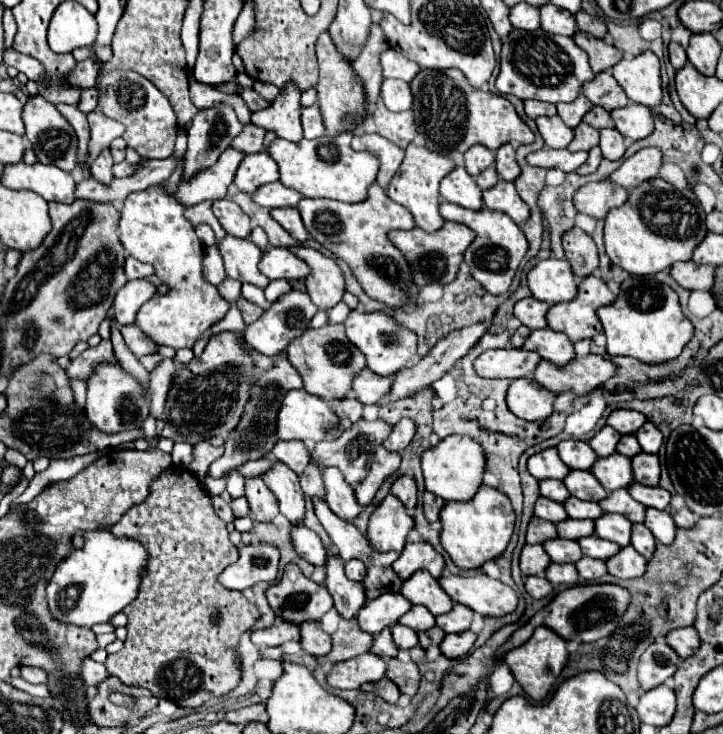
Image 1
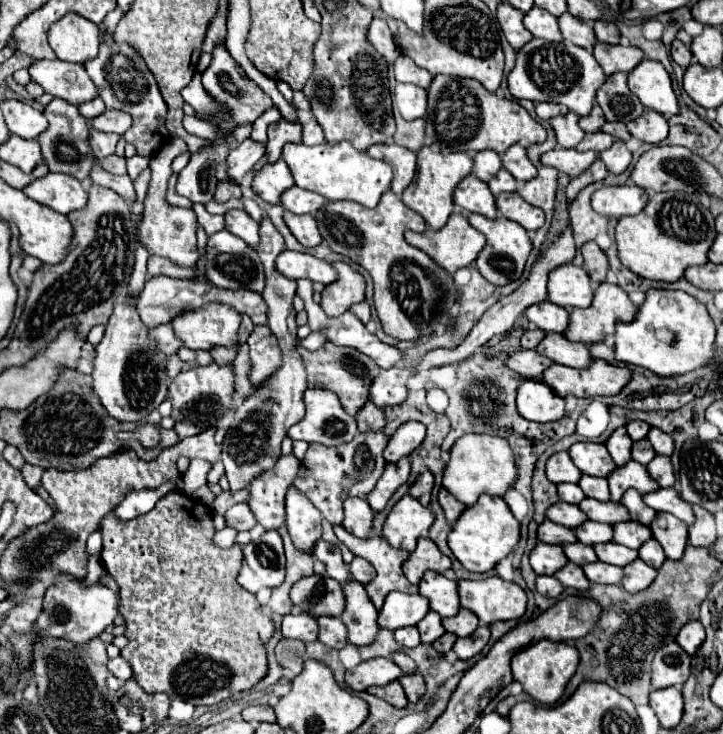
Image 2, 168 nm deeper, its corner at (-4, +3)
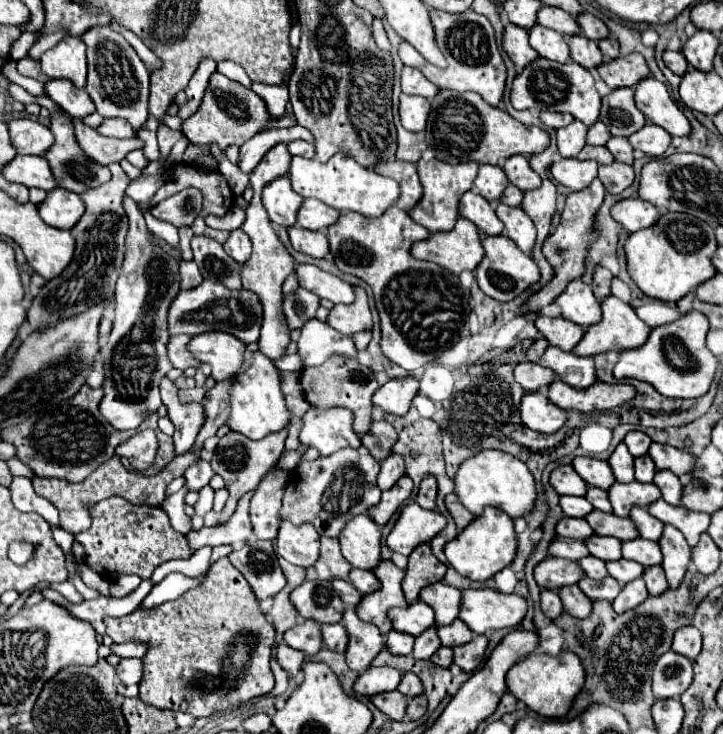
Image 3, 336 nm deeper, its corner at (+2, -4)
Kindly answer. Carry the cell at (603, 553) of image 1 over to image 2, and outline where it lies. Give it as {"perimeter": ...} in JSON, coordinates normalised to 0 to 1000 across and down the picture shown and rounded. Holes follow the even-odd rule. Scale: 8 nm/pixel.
{"perimeter":[[[844,738],[844,741],[824,741],[822,744],[827,760],[838,768],[849,768],[849,771],[858,771],[863,774],[866,768],[877,766],[882,760],[882,749],[871,749],[866,744],[858,744],[852,738]]]}

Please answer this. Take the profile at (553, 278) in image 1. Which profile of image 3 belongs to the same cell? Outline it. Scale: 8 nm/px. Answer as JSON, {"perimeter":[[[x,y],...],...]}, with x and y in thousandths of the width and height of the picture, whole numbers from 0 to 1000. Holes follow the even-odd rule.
{"perimeter":[[[805,380],[788,383],[786,391],[766,407],[766,413],[777,421],[780,435],[805,446],[830,437],[830,413],[819,402],[819,391]]]}

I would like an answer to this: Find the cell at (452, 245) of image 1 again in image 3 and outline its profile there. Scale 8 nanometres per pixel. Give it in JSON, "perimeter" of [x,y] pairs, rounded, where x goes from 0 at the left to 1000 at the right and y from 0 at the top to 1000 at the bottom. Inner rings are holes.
{"perimeter":[[[636,296],[625,315],[600,317],[586,328],[578,328],[567,339],[570,350],[598,356],[617,369],[636,375],[645,366],[658,366],[669,350],[664,334],[664,315],[656,304]]]}

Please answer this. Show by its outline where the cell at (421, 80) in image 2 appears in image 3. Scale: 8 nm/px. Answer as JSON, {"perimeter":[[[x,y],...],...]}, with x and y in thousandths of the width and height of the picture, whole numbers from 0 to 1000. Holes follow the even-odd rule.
{"perimeter":[[[559,91],[556,94],[553,119],[556,119],[556,127],[562,127],[562,129],[581,129],[581,132],[589,132],[589,135],[598,135],[606,127],[606,119],[600,113],[595,113],[573,91]]]}

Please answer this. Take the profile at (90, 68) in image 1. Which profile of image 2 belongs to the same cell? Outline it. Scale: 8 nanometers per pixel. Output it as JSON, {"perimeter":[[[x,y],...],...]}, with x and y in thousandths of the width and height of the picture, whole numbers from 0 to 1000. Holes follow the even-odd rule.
{"perimeter":[[[50,82],[39,95],[44,109],[53,112],[61,125],[97,142],[108,144],[136,131],[133,117],[113,87],[86,82]]]}

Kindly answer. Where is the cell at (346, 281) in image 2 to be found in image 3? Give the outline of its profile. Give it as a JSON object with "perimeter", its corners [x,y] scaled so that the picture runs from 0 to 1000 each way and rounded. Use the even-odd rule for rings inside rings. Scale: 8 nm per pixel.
{"perimeter":[[[490,391],[490,413],[462,416],[454,426],[454,443],[470,451],[473,456],[490,456],[501,448],[515,448],[515,429],[509,418],[509,405],[501,391]]]}

